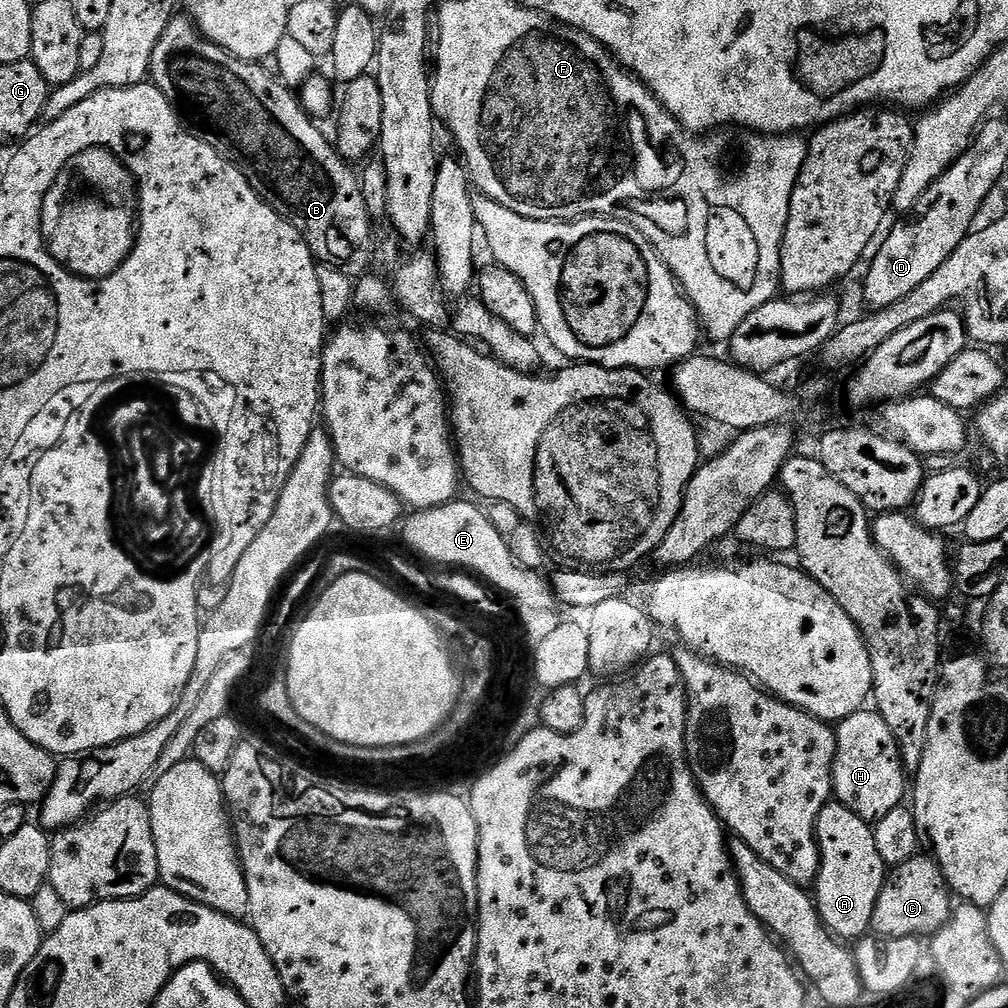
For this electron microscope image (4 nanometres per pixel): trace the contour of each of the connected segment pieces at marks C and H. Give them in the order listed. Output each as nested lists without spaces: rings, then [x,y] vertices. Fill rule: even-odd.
[[[917,854],[887,873],[882,892],[874,902],[871,931],[884,940],[905,940],[907,936],[928,938],[947,922],[953,907],[954,896],[944,881],[940,865],[931,855]]]
[[[861,710],[839,721],[834,731],[836,757],[832,763],[832,791],[835,799],[863,820],[875,822],[886,818],[890,810],[901,807],[906,800],[906,769],[900,762],[898,742],[894,742],[890,726],[886,726],[879,712]]]

